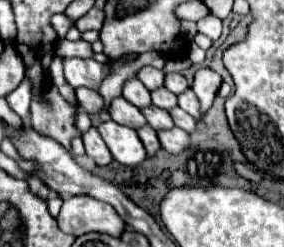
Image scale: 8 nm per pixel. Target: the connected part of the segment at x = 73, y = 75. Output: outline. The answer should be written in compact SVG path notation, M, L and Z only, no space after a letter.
M63 58L63 72L65 72L65 80L73 86L73 88L91 88L91 90L99 90L101 86L101 78L103 74L103 64L95 62L93 58L81 60L81 58Z

